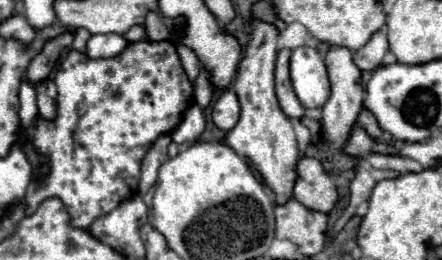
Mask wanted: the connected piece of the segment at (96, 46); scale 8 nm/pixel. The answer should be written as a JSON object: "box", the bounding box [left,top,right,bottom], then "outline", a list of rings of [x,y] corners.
{"box":[86,34,128,58],"outline":[[[96,34],[88,40],[86,54],[90,58],[114,58],[120,52],[124,52],[128,46],[128,40],[120,34]]]}

